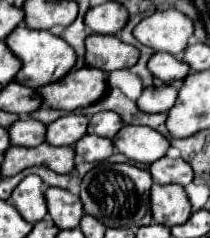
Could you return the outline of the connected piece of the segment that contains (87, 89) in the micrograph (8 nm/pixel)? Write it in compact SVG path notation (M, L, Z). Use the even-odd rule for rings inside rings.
M80 68L66 74L56 84L38 88L44 104L50 108L72 112L98 102L108 88L108 72L98 68Z

